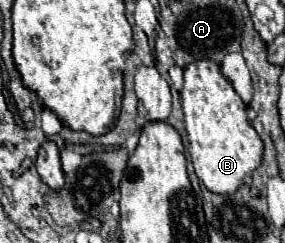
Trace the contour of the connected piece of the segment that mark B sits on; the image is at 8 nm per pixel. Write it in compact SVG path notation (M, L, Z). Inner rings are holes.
M194 61L184 69L182 91L184 125L190 141L190 159L204 187L218 195L238 191L260 167L264 143L246 117L246 105L212 61Z

